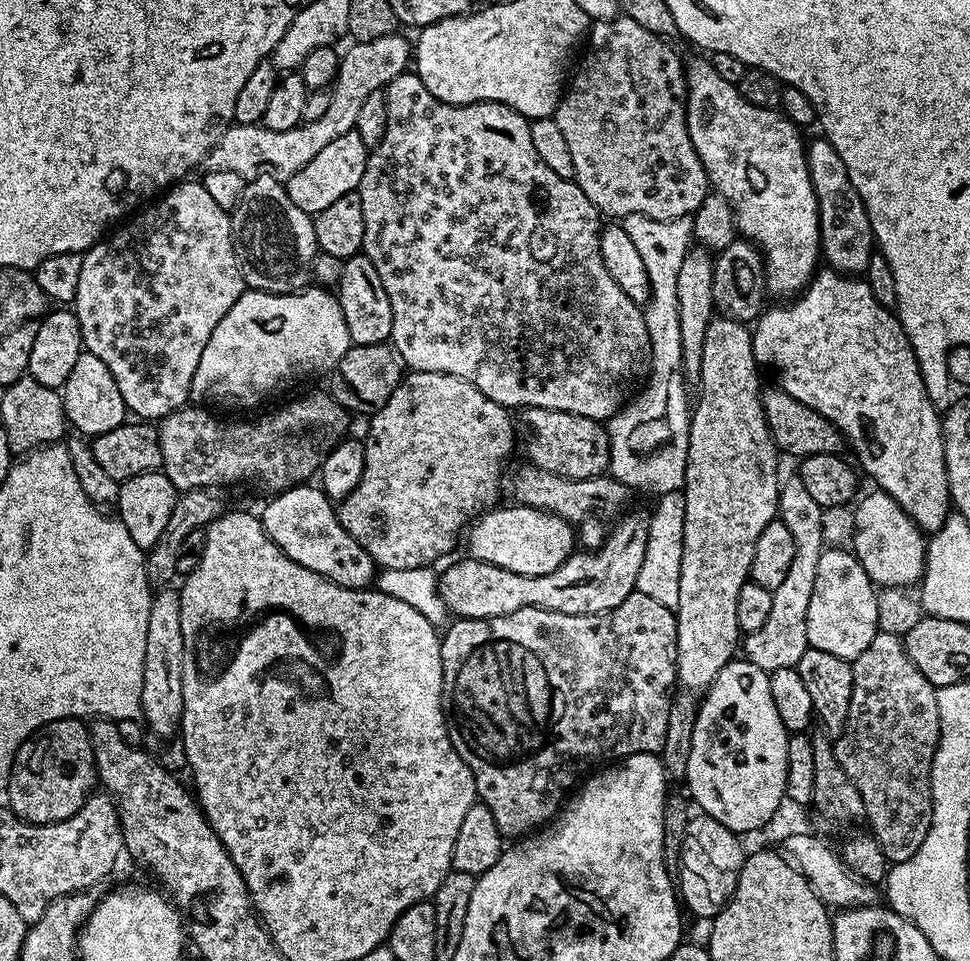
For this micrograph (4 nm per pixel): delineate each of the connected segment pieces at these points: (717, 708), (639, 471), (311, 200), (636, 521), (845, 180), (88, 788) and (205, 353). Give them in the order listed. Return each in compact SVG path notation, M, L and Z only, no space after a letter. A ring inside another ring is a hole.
M733 658L714 678L706 698L699 701L699 716L690 749L687 786L692 787L691 799L700 803L701 813L713 816L722 826L737 834L754 831L772 820L772 812L780 808L780 796L788 791L788 737L781 726L778 709L772 705L770 682L761 668L755 668L746 658Z
M664 380L650 381L637 400L629 399L606 422L610 438L610 475L632 490L645 488L653 494L681 491L686 478L693 407L693 401L684 397L682 385L668 385Z
M355 130L342 134L342 138L334 138L330 146L325 146L316 157L306 162L306 166L302 166L302 170L298 170L298 174L287 180L286 187L290 194L290 202L294 202L298 210L315 214L326 210L326 206L342 198L342 194L357 191L362 182L362 174L366 170L369 151L370 149L364 145L362 138L358 138Z
M629 511L611 525L602 547L572 555L550 574L523 576L490 562L456 560L444 573L439 573L440 596L453 617L466 620L498 618L523 608L545 608L579 616L609 612L614 606L622 606L628 595L637 591L638 572L646 558L648 526L647 515Z
M809 139L806 144L810 182L816 191L818 214L820 215L820 250L822 260L829 269L845 276L859 277L867 273L870 258L877 251L876 236L870 226L870 214L846 174L846 162L829 140Z
M67 716L45 724L16 751L6 789L6 804L26 822L53 824L78 814L97 784L89 725L83 719Z
M309 286L303 291L286 294L246 290L238 302L230 306L226 318L214 326L214 334L210 334L206 350L202 350L198 370L194 370L191 399L200 406L217 404L220 408L256 408L267 396L290 387L295 380L304 380L319 372L331 373L342 354L346 354L352 345L340 301L329 289Z

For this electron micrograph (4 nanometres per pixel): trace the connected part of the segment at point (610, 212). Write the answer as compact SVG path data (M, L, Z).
M618 14L612 20L597 20L591 25L586 36L588 53L584 56L584 61L580 64L580 69L573 71L570 76L570 83L566 91L560 97L560 104L556 107L554 118L558 122L558 127L562 130L562 135L566 137L568 149L574 162L574 174L576 175L576 185L590 198L590 202L600 213L608 218L623 218L634 214L649 216L655 220L673 220L683 216L692 216L702 206L702 202L710 195L710 185L708 175L694 150L694 142L690 142L690 130L688 129L688 77L686 75L686 64L676 53L676 48L672 45L671 39L654 34L646 30L646 26L638 26L634 18Z

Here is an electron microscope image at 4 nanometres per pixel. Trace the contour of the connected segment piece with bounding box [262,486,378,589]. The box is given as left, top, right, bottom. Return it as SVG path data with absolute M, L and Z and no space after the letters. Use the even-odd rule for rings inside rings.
M297 486L273 495L272 500L262 511L264 529L271 540L276 543L298 566L314 570L338 586L367 589L377 575L377 565L372 563L370 554L347 530L341 526L337 509L333 501L324 495L319 487Z

